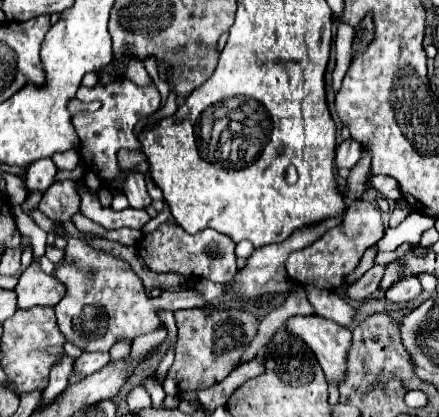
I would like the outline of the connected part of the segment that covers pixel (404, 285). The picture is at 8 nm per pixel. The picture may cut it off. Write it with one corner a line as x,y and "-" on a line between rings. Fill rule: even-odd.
405,276
405,278
397,280
397,282
393,282
389,286
389,290
385,292
385,296
391,302
407,302
407,300
413,300
421,290
423,288
421,288
421,284
419,284
419,280
415,276

